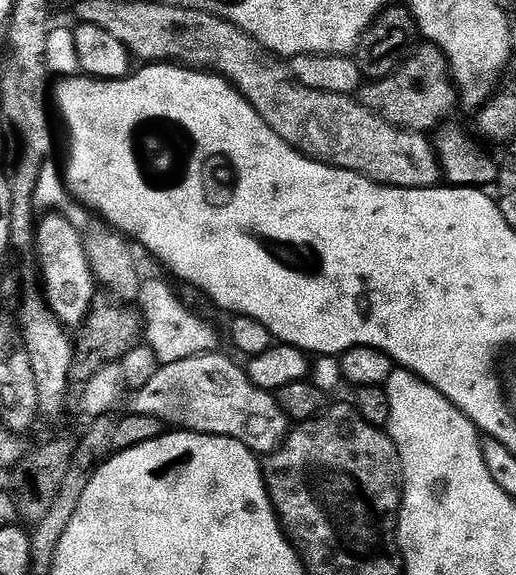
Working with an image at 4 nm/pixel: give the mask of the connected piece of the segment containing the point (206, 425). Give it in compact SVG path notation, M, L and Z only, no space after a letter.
M218 351L206 352L204 356L185 358L185 362L162 365L157 377L159 384L159 409L157 415L164 425L184 432L196 432L202 436L228 436L250 452L270 454L282 446L289 431L287 415L275 401L272 393L259 389L247 376L246 367L234 364L227 356L219 356Z

